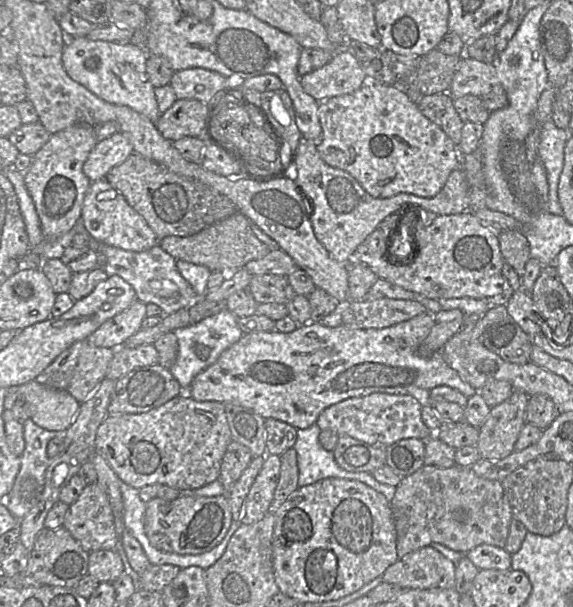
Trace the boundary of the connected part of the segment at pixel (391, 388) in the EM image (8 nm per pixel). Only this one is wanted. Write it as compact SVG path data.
M425 312L409 320L385 328L355 329L344 325L338 327L326 327L319 322L308 322L307 324L299 326L292 332L279 332L272 330L243 334L243 336L236 343L221 353L215 363L201 371L194 378L189 388L184 390L184 392L189 394L197 401L233 403L249 408L262 416L264 419L274 418L295 427L297 430L308 428L315 424L321 412L333 404L339 403L348 398L366 396L376 392L399 395L419 395L420 398L424 400L424 403L427 404L428 394L431 389L437 386L449 386L458 390L467 398L472 397L477 393L477 390L474 389L469 383L464 381L460 375L447 364L443 357L442 351L437 351L429 357L423 357L417 352L418 346L428 336L434 324L433 316L434 314Z

